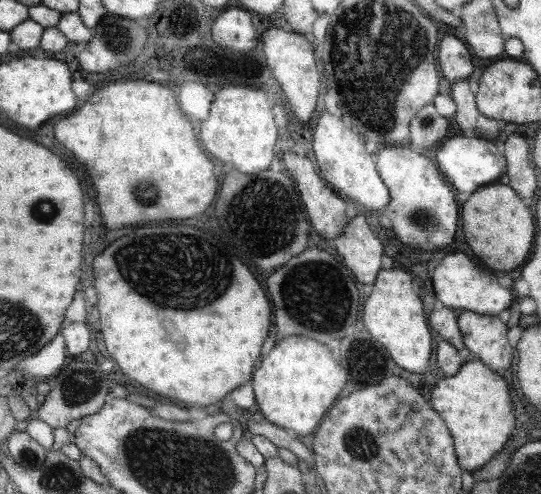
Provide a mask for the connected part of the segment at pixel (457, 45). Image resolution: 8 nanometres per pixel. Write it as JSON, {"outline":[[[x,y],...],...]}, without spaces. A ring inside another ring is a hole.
{"outline":[[[445,34],[444,38],[440,39],[439,62],[440,74],[443,74],[448,82],[466,79],[472,72],[468,48],[457,34]]]}

